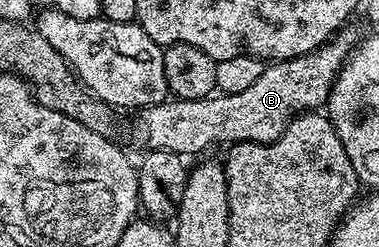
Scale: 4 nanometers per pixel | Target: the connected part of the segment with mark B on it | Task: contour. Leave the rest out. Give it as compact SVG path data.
M337 33L335 37L297 58L265 65L262 76L237 94L220 94L198 100L165 100L143 107L140 130L149 151L165 150L181 156L200 154L211 142L273 142L300 114L316 112L327 103L332 86L354 50L354 42Z

